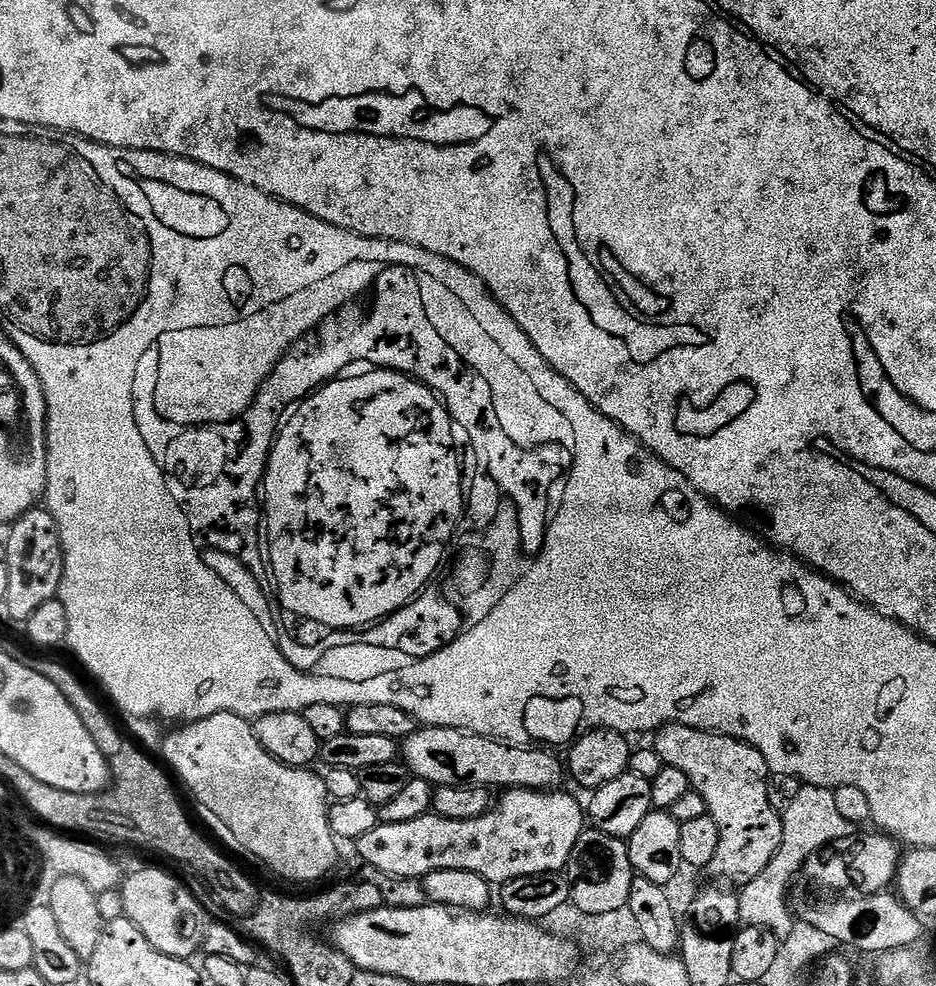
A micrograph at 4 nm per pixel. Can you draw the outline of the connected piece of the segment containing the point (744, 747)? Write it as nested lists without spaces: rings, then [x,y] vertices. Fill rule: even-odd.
[[[681,724],[657,728],[654,739],[656,753],[664,766],[674,766],[674,770],[686,774],[689,789],[706,802],[708,815],[718,822],[718,850],[710,872],[732,886],[743,886],[758,878],[770,866],[770,858],[778,854],[778,846],[782,846],[782,816],[770,806],[767,797],[770,773],[760,751],[745,740]]]

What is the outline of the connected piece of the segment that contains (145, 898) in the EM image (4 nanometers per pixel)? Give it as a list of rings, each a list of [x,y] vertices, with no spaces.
[[[140,868],[137,872],[132,872],[123,877],[122,887],[119,889],[122,894],[122,906],[124,907],[124,914],[127,920],[130,922],[134,922],[134,926],[138,926],[138,930],[142,930],[142,934],[146,937],[146,942],[150,942],[150,946],[154,946],[154,950],[158,950],[162,954],[170,954],[174,958],[178,958],[179,960],[188,960],[192,958],[192,955],[195,952],[198,952],[198,949],[201,947],[201,932],[202,932],[202,924],[200,928],[200,912],[196,909],[196,904],[192,901],[192,892],[187,888],[186,885],[183,884],[180,880],[175,880],[174,877],[171,876],[168,872],[163,872],[160,868]]]

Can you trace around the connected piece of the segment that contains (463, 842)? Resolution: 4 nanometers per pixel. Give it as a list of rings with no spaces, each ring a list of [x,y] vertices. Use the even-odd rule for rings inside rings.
[[[510,788],[503,793],[504,796],[495,801],[486,814],[482,814],[478,818],[470,818],[469,820],[447,820],[435,814],[429,814],[422,818],[414,818],[414,822],[398,822],[397,824],[377,823],[374,830],[370,830],[370,834],[362,834],[360,840],[355,841],[354,848],[356,852],[365,861],[367,867],[382,870],[382,874],[390,874],[391,876],[401,876],[402,878],[410,878],[411,880],[420,880],[430,875],[431,872],[438,870],[470,870],[474,874],[478,874],[484,880],[493,886],[503,886],[508,884],[514,878],[522,878],[523,876],[533,876],[534,874],[546,874],[547,872],[564,872],[570,862],[570,854],[574,854],[574,846],[578,846],[578,838],[586,831],[586,808],[583,803],[579,804],[570,793],[565,790],[541,790],[538,788]]]

